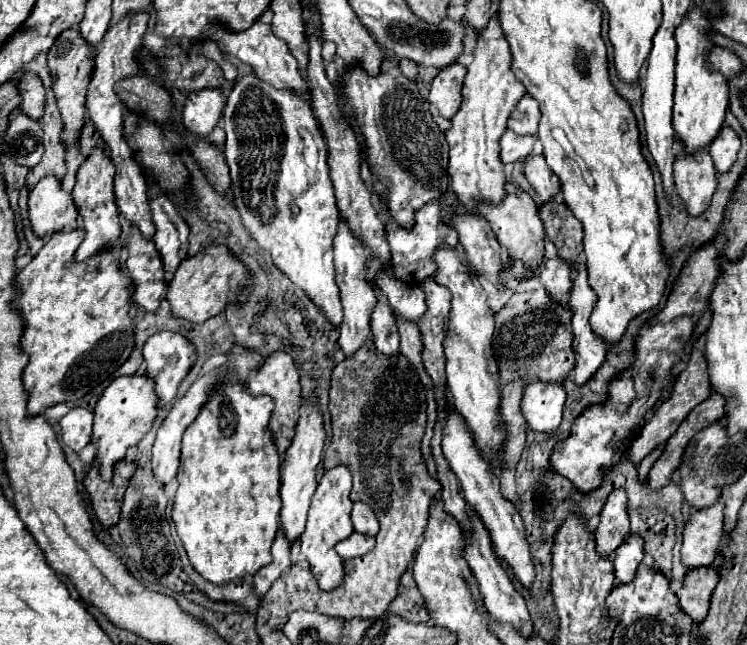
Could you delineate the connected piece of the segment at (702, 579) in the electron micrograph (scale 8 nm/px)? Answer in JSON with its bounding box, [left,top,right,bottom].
[677,564,719,622]

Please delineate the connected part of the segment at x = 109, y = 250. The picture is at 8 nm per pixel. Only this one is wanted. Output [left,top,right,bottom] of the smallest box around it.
[17,230,135,414]

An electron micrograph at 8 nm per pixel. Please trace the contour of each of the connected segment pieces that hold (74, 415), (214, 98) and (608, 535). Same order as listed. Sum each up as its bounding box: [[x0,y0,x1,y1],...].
[[61,408,93,452],[183,88,225,138],[595,490,629,556]]

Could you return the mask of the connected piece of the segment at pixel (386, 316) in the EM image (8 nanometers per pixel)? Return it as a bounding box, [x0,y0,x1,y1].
[371,304,399,354]

